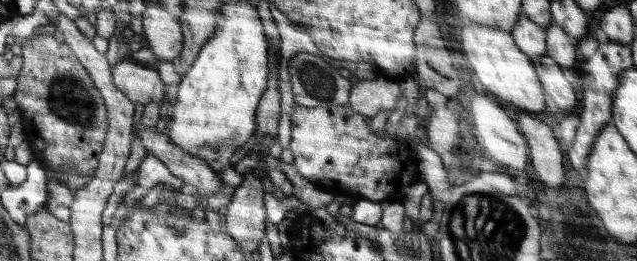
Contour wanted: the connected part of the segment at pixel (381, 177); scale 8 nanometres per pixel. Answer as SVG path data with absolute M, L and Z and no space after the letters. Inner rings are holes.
M349 104L348 105L339 105L337 107L303 107L301 105L295 106L293 108L293 114L291 115L291 137L292 140L290 142L290 149L293 156L293 163L297 168L297 171L301 173L305 179L313 182L314 184L322 187L327 192L336 196L350 197L352 195L360 195L364 199L373 200L375 202L395 202L399 204L404 203L404 196L406 195L406 190L409 185L413 185L413 183L419 183L421 179L417 174L417 158L416 154L414 154L409 147L409 144L403 137L403 133L398 133L397 136L389 136L386 127L383 131L379 132L371 132L369 130L369 119L367 116L361 115L359 111L355 111Z

